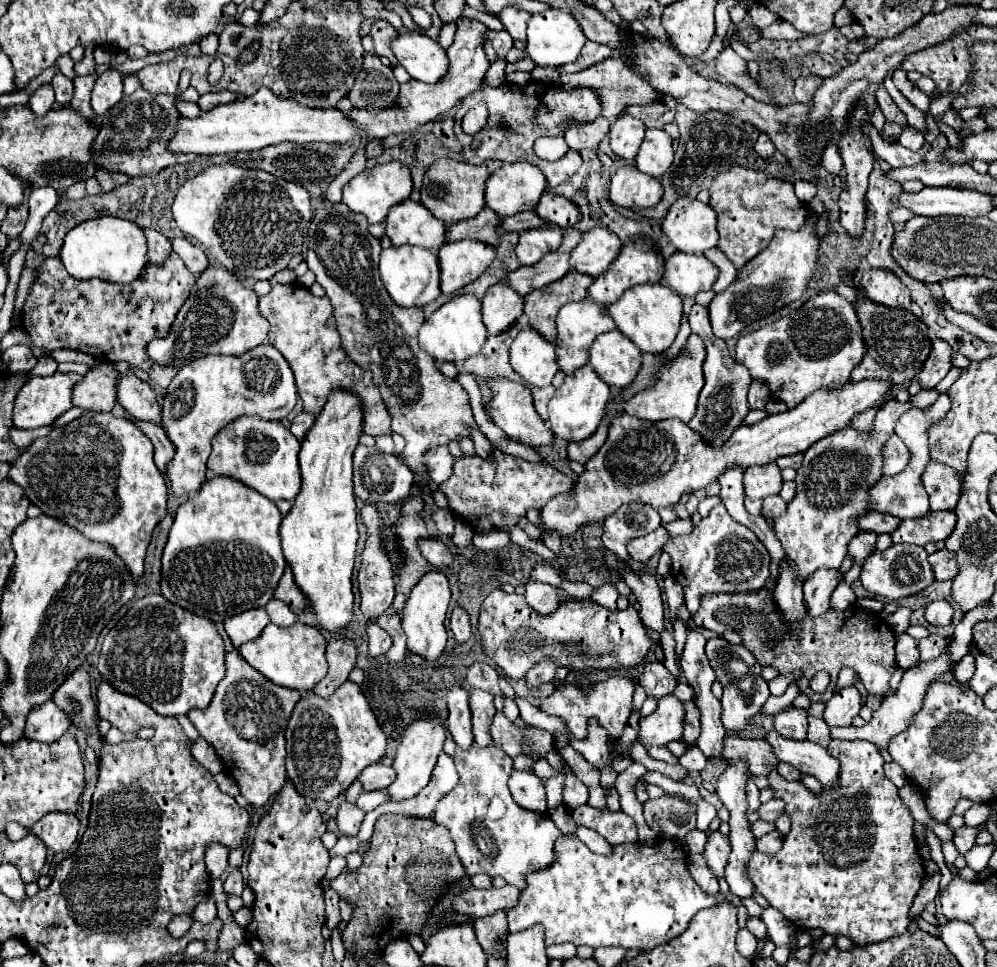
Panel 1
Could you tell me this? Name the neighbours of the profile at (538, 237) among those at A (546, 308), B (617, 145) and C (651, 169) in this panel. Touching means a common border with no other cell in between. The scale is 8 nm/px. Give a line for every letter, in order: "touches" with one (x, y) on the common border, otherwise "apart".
A: apart
B: apart
C: apart

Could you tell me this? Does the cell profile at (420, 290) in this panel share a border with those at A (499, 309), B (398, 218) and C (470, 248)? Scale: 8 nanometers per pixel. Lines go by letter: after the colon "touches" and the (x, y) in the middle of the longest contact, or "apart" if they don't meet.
A: apart
B: touches (415, 246)
C: touches (439, 273)

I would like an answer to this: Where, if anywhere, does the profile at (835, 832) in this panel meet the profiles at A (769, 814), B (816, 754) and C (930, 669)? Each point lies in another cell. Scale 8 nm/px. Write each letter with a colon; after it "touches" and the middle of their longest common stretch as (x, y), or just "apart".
A: touches (783, 803)
B: touches (840, 768)
C: touches (863, 740)

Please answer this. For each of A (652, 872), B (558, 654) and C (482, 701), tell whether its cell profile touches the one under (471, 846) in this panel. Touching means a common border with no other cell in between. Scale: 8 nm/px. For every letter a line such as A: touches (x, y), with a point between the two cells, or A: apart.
A: touches (554, 851)
B: apart
C: touches (482, 747)

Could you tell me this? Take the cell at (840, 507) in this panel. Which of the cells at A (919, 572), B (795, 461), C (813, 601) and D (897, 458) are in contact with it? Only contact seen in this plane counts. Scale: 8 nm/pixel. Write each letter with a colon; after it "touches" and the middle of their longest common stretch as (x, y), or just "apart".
A: apart
B: touches (801, 464)
C: touches (819, 568)
D: touches (883, 454)

